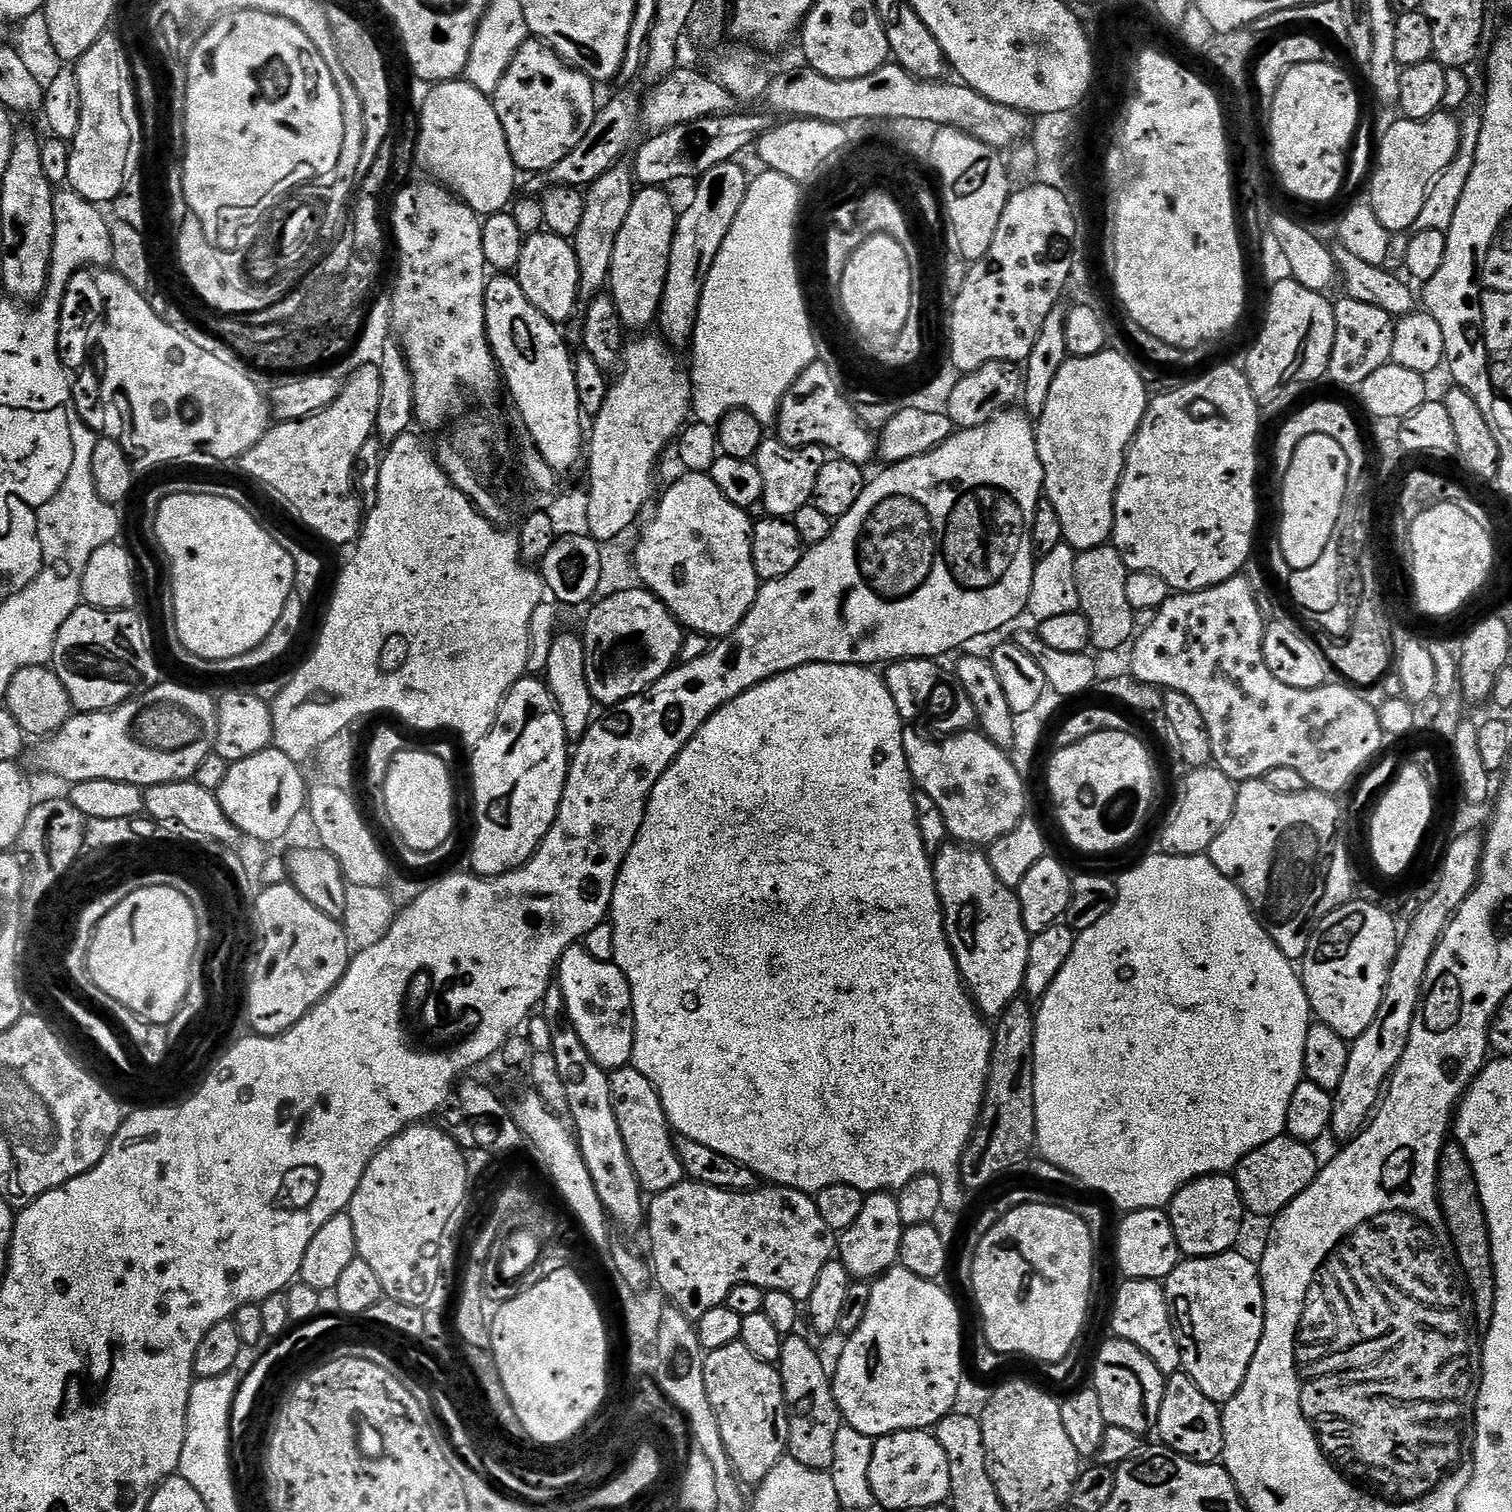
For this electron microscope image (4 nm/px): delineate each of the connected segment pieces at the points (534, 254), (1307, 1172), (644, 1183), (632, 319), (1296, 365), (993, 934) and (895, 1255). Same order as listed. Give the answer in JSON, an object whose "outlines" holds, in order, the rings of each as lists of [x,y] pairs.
{"outlines":[[[[547,230],[525,236],[522,246],[522,258],[518,258],[518,266],[514,269],[516,280],[526,293],[526,298],[546,314],[557,326],[564,323],[576,312],[576,303],[582,300],[580,291],[580,271],[576,249],[571,239],[555,236]]],[[[1282,1135],[1274,1138],[1274,1142],[1266,1142],[1266,1146],[1258,1146],[1234,1169],[1234,1179],[1245,1209],[1256,1216],[1275,1218],[1282,1209],[1290,1206],[1302,1190],[1306,1190],[1320,1173],[1321,1161],[1316,1161],[1312,1153],[1313,1145],[1303,1140],[1295,1140],[1293,1136]]],[[[635,1066],[615,1069],[608,1081],[618,1130],[622,1130],[622,1142],[626,1142],[626,1154],[630,1158],[630,1166],[634,1166],[641,1189],[655,1194],[685,1183],[684,1167],[676,1153],[672,1126],[662,1110],[662,1098],[658,1090],[654,1090],[654,1082],[650,1082],[650,1078],[646,1078],[646,1074]]],[[[641,187],[637,191],[635,198],[632,200],[630,206],[630,214],[626,214],[626,223],[622,226],[622,231],[618,234],[618,242],[614,242],[614,258],[610,262],[610,270],[608,271],[607,287],[610,289],[610,294],[614,298],[614,306],[618,306],[618,314],[620,321],[623,322],[625,329],[632,330],[632,328],[640,328],[636,330],[644,330],[647,324],[655,325],[660,315],[660,303],[662,302],[662,294],[666,290],[666,270],[670,266],[670,246],[674,242],[674,230],[676,229],[676,218],[678,215],[678,208],[672,205],[672,200],[667,196],[663,187],[646,188]]],[[[1293,278],[1271,285],[1272,297],[1268,300],[1268,313],[1264,316],[1264,329],[1256,340],[1256,345],[1248,352],[1248,361],[1242,364],[1257,404],[1267,406],[1283,388],[1291,384],[1312,384],[1324,380],[1328,375],[1328,363],[1334,350],[1334,310],[1333,301],[1322,292],[1315,292],[1302,286]]],[[[945,843],[934,856],[934,875],[944,908],[944,929],[960,977],[981,1013],[998,1018],[1024,987],[1030,934],[1022,918],[1019,895],[998,882],[987,855],[972,846]]],[[[870,1192],[865,1195],[862,1214],[838,1236],[838,1259],[856,1282],[872,1282],[897,1267],[904,1237],[904,1223],[898,1215],[898,1202],[890,1192]]]]}

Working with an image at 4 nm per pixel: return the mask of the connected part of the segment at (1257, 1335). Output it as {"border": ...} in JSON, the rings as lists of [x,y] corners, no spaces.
{"border":[[[1240,1250],[1223,1252],[1220,1256],[1184,1258],[1176,1269],[1163,1281],[1164,1293],[1174,1313],[1174,1323],[1178,1333],[1178,1346],[1182,1354],[1182,1368],[1188,1373],[1215,1404],[1224,1406],[1246,1382],[1250,1362],[1254,1362],[1254,1350],[1262,1338],[1264,1325],[1264,1291],[1260,1281],[1260,1270],[1255,1259],[1247,1260]]]}

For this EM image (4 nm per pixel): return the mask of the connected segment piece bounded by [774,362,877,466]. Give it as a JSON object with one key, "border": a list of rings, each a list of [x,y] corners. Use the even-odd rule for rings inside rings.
{"border":[[[823,363],[810,365],[782,398],[774,421],[775,435],[791,448],[805,448],[814,444],[841,460],[849,460],[861,466],[867,465],[867,460],[877,455],[877,441],[873,433],[864,428],[856,417],[856,408],[844,401],[844,394],[841,388],[834,386]]]}

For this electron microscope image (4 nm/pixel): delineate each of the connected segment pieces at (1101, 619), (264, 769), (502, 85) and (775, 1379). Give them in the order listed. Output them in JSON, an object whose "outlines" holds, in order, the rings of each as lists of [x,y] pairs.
{"outlines":[[[[1111,543],[1076,554],[1074,586],[1078,586],[1078,610],[1086,618],[1086,622],[1090,622],[1091,647],[1097,648],[1097,653],[1118,651],[1124,643],[1127,645],[1133,639],[1137,631],[1136,612],[1126,598],[1128,574],[1126,562],[1122,562],[1122,554],[1118,554]]],[[[275,746],[250,754],[250,758],[231,761],[222,786],[215,792],[222,806],[222,814],[234,822],[241,837],[260,840],[270,846],[280,840],[296,824],[300,812],[306,808],[306,784],[301,765],[294,763]]],[[[529,38],[518,54],[514,54],[514,62],[510,62],[510,70],[506,70],[502,82],[498,82],[498,90],[491,97],[491,102],[496,108],[498,122],[502,122],[506,146],[510,146],[510,158],[521,173],[535,174],[550,170],[562,162],[562,158],[566,158],[566,154],[570,154],[570,150],[574,150],[582,138],[586,138],[586,130],[590,130],[598,111],[596,92],[592,88],[595,87],[591,78],[565,64],[560,55],[543,40]]],[[[741,1340],[730,1342],[730,1346],[718,1346],[718,1350],[707,1353],[704,1357],[704,1369],[706,1370],[706,1394],[710,1398],[710,1406],[714,1406],[714,1418],[718,1418],[718,1430],[722,1430],[722,1442],[726,1446],[726,1454],[732,1463],[732,1469],[736,1471],[736,1479],[741,1485],[758,1486],[774,1470],[774,1466],[780,1460],[783,1460],[788,1451],[788,1404],[784,1400],[784,1387],[780,1377],[777,1365],[762,1362],[762,1358],[755,1354]]]]}

